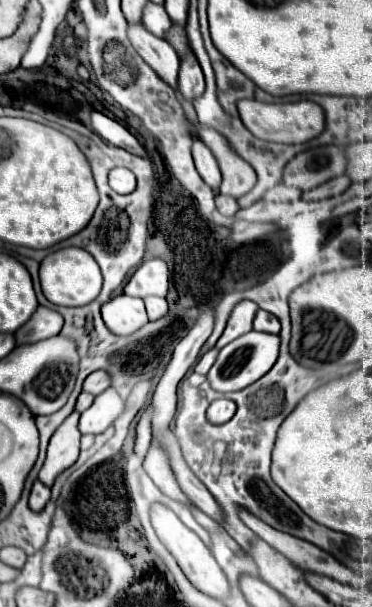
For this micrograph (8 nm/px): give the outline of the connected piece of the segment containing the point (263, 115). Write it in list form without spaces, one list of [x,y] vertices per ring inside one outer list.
[[[241,100],[237,104],[239,116],[247,130],[261,140],[281,142],[281,144],[305,144],[317,138],[325,128],[323,108],[311,100],[289,102],[289,104],[265,104],[259,100]]]

